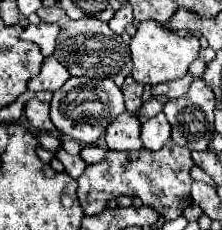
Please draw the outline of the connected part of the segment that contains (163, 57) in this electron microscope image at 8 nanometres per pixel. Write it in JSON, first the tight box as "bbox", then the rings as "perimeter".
{"bbox":[130,21,200,85],"perimeter":[[[144,21],[144,23],[138,23],[138,31],[130,41],[130,51],[132,51],[132,63],[134,63],[132,67],[134,81],[142,85],[158,85],[164,81],[184,77],[184,73],[188,73],[190,63],[198,57],[200,43],[198,43],[198,37],[194,35],[180,37],[174,31],[166,29],[162,23]]]}

